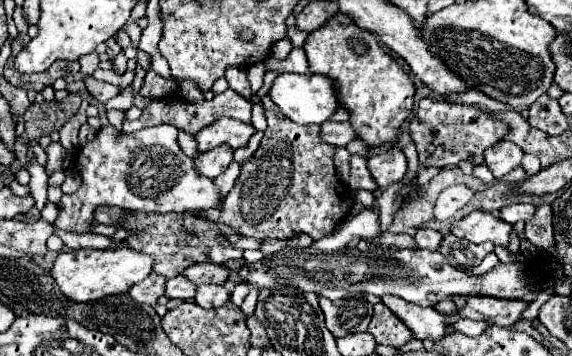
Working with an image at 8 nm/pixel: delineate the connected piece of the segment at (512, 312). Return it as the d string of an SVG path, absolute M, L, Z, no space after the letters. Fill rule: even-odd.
M470 297L466 307L456 309L452 317L444 317L446 323L454 325L460 317L484 321L488 325L496 327L510 327L514 325L522 311L528 307L524 301L502 301L502 299L490 299L490 297Z

